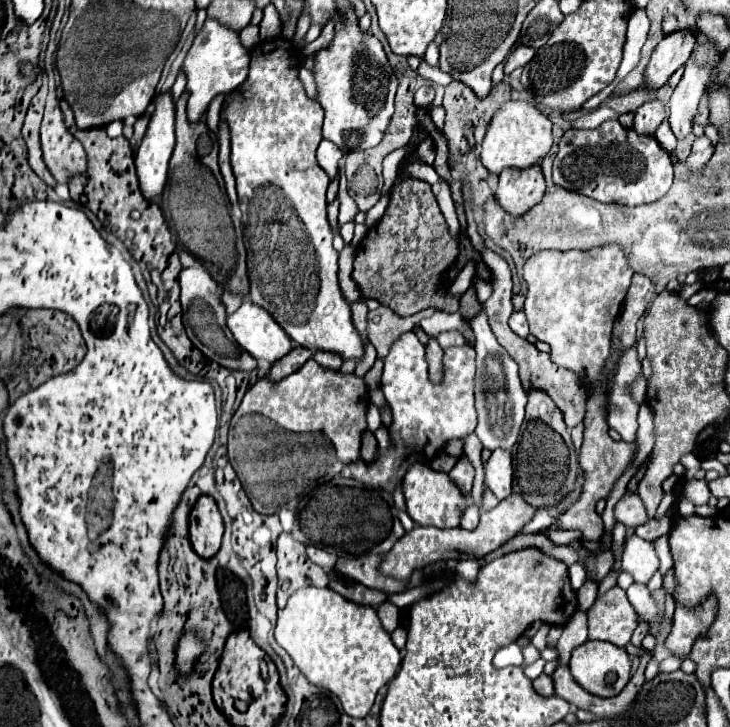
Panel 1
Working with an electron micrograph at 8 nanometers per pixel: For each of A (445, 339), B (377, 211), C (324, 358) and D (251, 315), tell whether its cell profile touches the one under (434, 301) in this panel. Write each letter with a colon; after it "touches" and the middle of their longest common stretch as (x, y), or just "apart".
A: apart
B: touches (383, 213)
C: apart
D: apart

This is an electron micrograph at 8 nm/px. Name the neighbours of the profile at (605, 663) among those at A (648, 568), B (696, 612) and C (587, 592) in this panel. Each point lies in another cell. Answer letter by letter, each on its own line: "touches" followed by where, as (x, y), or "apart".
A: apart
B: apart
C: apart

